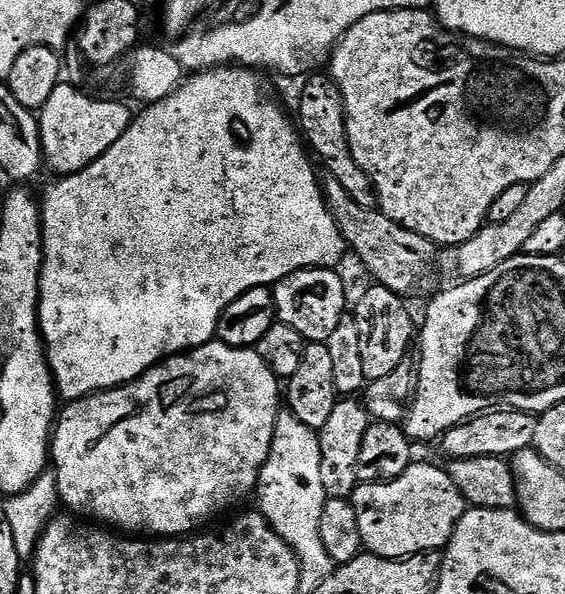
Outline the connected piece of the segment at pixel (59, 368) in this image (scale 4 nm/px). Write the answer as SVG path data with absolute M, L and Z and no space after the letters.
M246 67L204 69L196 72L194 75L188 76L183 84L179 86L179 89L173 91L173 95L169 95L157 103L146 106L142 110L144 113L140 117L138 114L132 120L130 127L121 135L121 139L117 139L117 143L113 143L113 147L109 147L109 151L105 151L105 155L101 155L93 163L89 163L89 167L85 167L81 171L60 176L44 191L43 201L41 197L41 212L43 214L43 266L41 267L41 275L39 276L39 334L43 336L43 348L47 351L47 362L51 368L51 376L55 378L55 387L58 396L64 402L80 401L83 397L91 397L95 393L104 393L107 389L116 389L118 385L127 385L131 381L136 381L141 374L150 371L160 361L166 361L168 357L178 357L180 353L188 352L202 345L208 345L209 342L216 340L215 328L225 311L225 307L229 307L229 303L233 303L233 299L245 295L245 291L256 289L262 285L274 287L278 281L284 281L286 277L302 269L329 269L338 266L337 263L342 259L343 253L346 254L348 252L348 247L344 243L341 231L333 219L331 209L327 206L327 198L323 195L321 177L315 174L316 162L313 160L312 154L309 152L308 146L305 144L296 122L292 118L290 121L287 118L286 111L281 106L274 105L267 98L267 93L263 90L263 81L259 77L262 76L256 70Z

